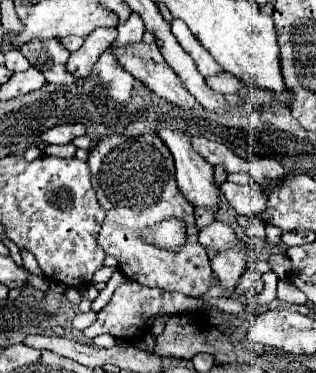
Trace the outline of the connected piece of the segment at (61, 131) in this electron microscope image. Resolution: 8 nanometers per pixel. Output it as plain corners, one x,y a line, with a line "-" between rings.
62,124
56,128
50,128
48,132
42,134
42,140
46,144
68,144
78,136
84,136
86,128
84,124

